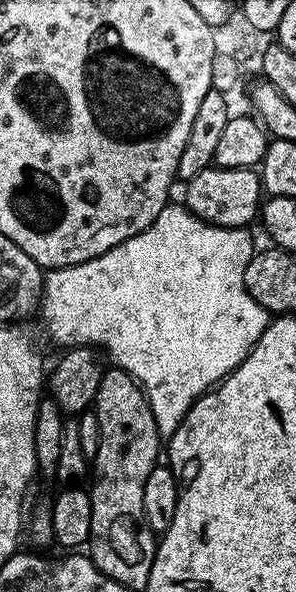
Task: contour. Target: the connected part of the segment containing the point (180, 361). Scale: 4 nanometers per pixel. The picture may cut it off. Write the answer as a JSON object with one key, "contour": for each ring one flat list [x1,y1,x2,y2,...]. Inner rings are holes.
{"contour":[[169,202,168,206,162,209,162,213,150,224,142,233,122,241,114,249,110,249,102,257,94,257,82,265,70,265,69,267,57,267,49,270,44,277,44,298,42,300,42,315,44,311,44,327,52,334,52,339,56,343,61,343,61,348,71,349,77,345,95,345,97,348,105,347,111,362,115,366,122,368,126,373,130,373,141,384,144,394,148,396,148,404,152,407,156,428,161,437,171,437,178,429,178,425,186,417,186,413,194,405,194,401,211,391,221,379,230,374,254,349,258,337,267,329,270,322,270,313,250,293,244,284,246,277,246,265,252,260,254,246,249,232,242,227,215,227,212,223,202,221,179,202]]}

